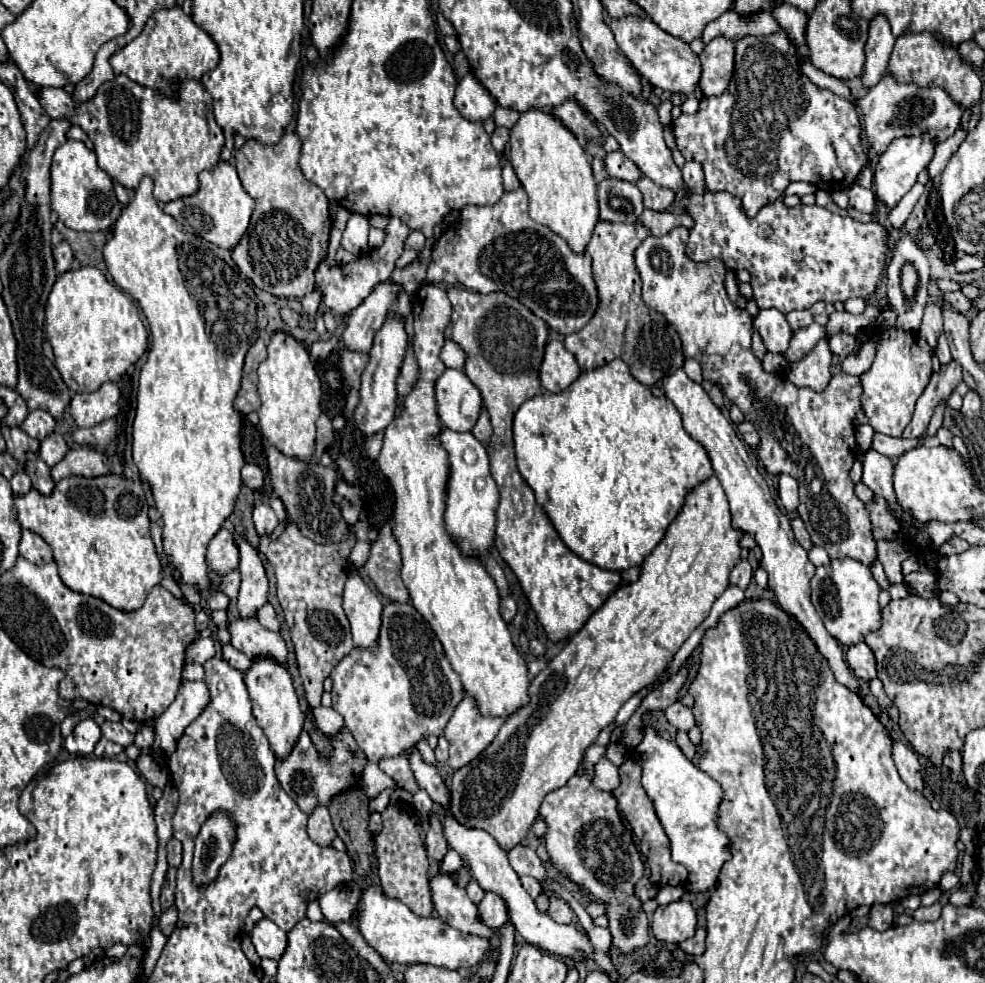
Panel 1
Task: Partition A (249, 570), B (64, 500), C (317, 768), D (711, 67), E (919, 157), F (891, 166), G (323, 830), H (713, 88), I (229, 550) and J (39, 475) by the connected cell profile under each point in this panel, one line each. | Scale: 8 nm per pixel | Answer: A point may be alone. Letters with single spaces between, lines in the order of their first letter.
A
B
C
D H
E F
G
I
J

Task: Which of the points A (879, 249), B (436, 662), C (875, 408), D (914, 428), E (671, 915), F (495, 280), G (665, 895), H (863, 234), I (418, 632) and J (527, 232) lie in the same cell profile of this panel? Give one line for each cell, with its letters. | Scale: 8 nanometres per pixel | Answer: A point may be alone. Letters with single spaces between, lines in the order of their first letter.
A H
B I
C
D
E
F J
G

